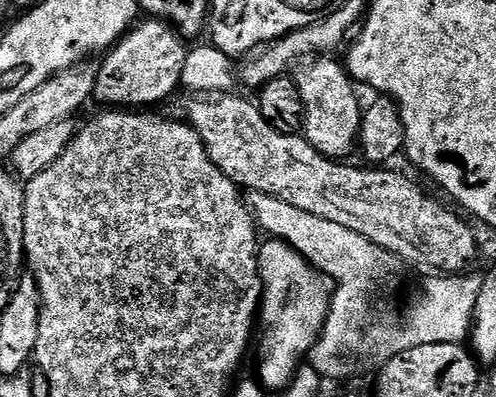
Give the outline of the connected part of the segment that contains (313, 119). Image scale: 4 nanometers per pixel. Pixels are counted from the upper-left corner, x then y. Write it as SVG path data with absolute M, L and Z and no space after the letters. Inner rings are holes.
M315 56L298 63L293 74L295 87L302 102L302 133L324 158L347 160L359 141L364 107L359 106L355 95L356 83L347 73L342 61L334 62L331 56ZM299 70L299 71L298 71ZM296 73L296 74L295 74Z

